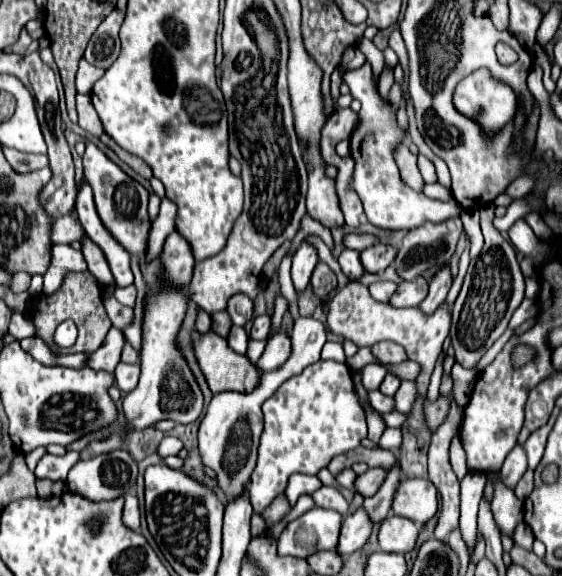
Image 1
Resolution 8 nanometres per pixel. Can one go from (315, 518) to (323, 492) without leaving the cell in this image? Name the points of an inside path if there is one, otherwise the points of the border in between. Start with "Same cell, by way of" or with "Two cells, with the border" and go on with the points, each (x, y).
Two cells, with the border (316, 506), (323, 507), (324, 509), (338, 511), (338, 513), (341, 513), (343, 516), (345, 516)

